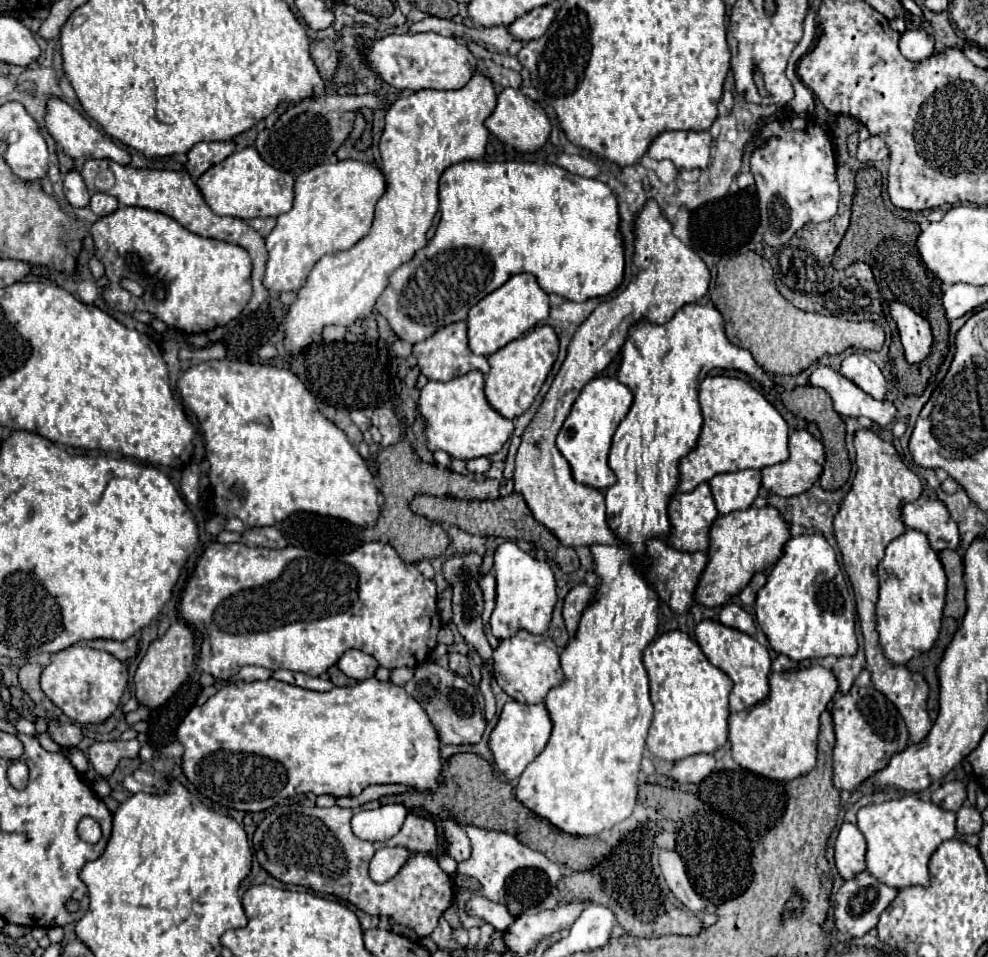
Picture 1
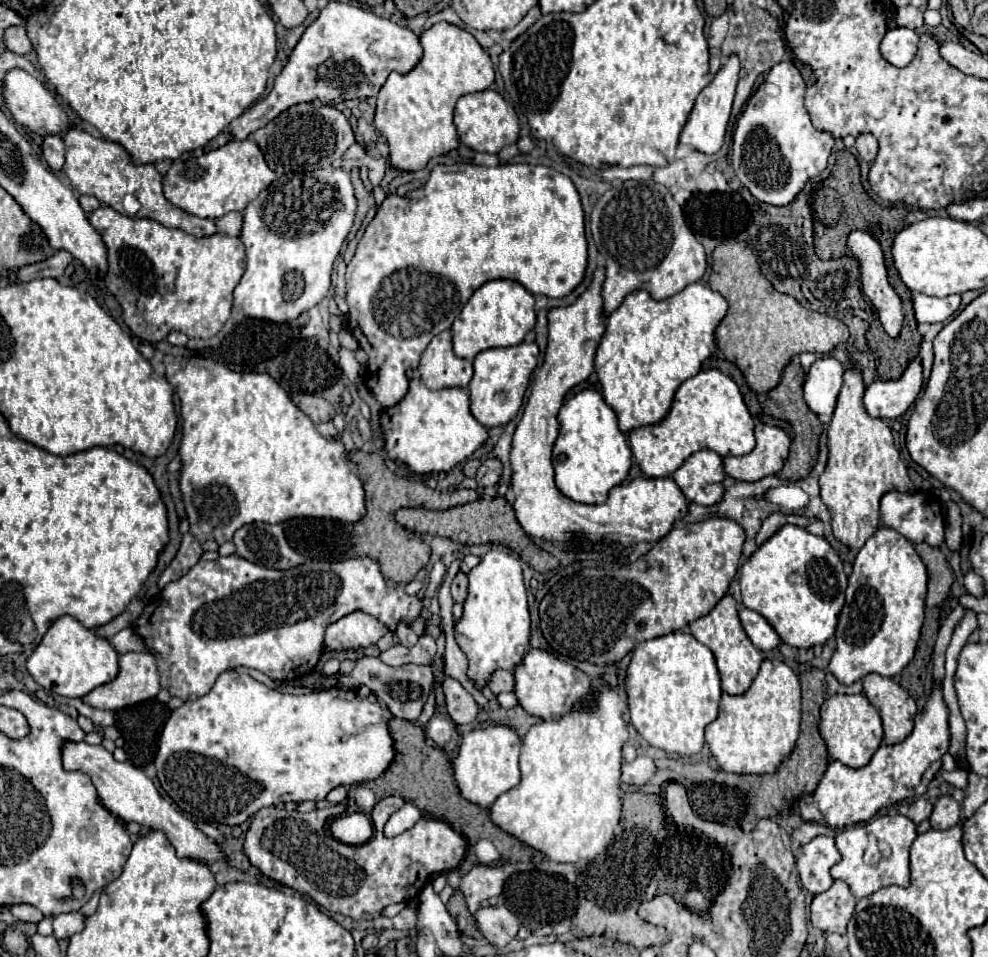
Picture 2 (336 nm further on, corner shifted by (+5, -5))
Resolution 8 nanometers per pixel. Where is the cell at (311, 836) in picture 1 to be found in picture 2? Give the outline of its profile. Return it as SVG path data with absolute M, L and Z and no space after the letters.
M401 797L381 799L375 805L373 815L371 815L373 837L363 845L345 845L345 843L337 841L327 831L327 817L343 813L343 805L335 805L329 809L315 809L309 813L299 813L299 811L289 813L279 807L265 807L259 813L255 813L251 819L251 827L245 835L245 855L251 861L251 865L255 869L259 869L265 877L269 877L277 883L283 883L299 893L309 895L315 903L323 905L329 911L343 913L353 919L377 919L377 917L381 917L381 911L385 907L389 907L393 903L409 901L415 895L419 895L421 889L425 887L429 875L451 871L451 869L459 867L459 863L467 851L467 843L461 833L457 833L449 823L445 823L441 819L431 819L431 817L429 819L421 817L405 833L401 833L393 839L387 839L383 835L383 825L401 807L403 807Z

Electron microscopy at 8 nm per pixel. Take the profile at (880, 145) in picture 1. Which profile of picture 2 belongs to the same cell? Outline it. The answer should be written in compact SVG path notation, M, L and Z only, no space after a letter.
M871 133L859 135L855 147L857 147L857 153L863 161L867 161L867 163L875 161L875 157L877 157L877 139Z

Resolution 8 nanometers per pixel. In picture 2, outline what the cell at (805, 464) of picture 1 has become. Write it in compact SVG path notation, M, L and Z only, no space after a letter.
M757 423L755 437L757 437L757 447L749 455L723 459L725 473L735 481L753 483L763 477L777 475L789 457L791 439L783 429L775 425Z

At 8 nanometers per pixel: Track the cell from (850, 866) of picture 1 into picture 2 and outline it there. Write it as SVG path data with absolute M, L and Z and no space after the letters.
M819 835L803 847L803 855L797 859L797 871L803 887L817 895L833 885L831 867L839 863L841 855L831 835Z

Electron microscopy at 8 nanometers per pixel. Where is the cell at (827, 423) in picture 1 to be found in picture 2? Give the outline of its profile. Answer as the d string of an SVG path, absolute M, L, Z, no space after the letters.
M793 357L791 363L785 367L783 371L783 377L781 377L781 383L769 391L769 407L771 407L771 415L777 417L777 419L787 419L791 425L793 425L793 431L795 431L795 439L791 443L791 455L785 463L785 467L781 469L781 473L777 473L779 479L783 481L799 481L799 479L805 479L813 465L817 463L817 455L819 455L819 437L823 433L823 425L819 421L819 417L807 407L805 399L803 399L803 379L805 379L805 373L799 365L799 357Z

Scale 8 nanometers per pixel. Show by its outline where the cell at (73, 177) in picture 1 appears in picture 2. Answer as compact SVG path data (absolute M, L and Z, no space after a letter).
M61 137L43 139L43 157L53 171L61 171L65 163L65 143Z

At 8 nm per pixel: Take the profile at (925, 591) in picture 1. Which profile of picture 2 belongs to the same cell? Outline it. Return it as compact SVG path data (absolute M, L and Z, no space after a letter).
M879 527L879 531L865 541L861 551L853 559L853 573L849 577L847 601L839 615L837 623L837 649L829 663L829 671L843 685L851 685L857 679L877 673L883 677L893 677L903 671L903 667L913 659L915 647L919 641L921 625L923 625L923 609L927 597L927 567L919 559L915 545L909 539L903 539L895 529Z

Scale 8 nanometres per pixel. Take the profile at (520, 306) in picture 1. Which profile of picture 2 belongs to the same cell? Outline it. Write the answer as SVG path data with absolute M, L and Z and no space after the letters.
M493 279L481 285L457 315L451 325L453 352L457 357L473 359L485 349L519 345L527 331L535 327L535 297L521 283L505 281L507 279Z

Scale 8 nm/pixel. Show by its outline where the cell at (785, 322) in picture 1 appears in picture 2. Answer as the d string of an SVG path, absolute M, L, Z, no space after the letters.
M733 243L715 247L709 287L719 291L729 303L729 311L715 331L717 347L741 369L755 393L769 393L781 381L781 373L793 355L805 351L825 355L849 339L849 329L841 319L809 311L791 295L775 291L761 273L749 245Z

